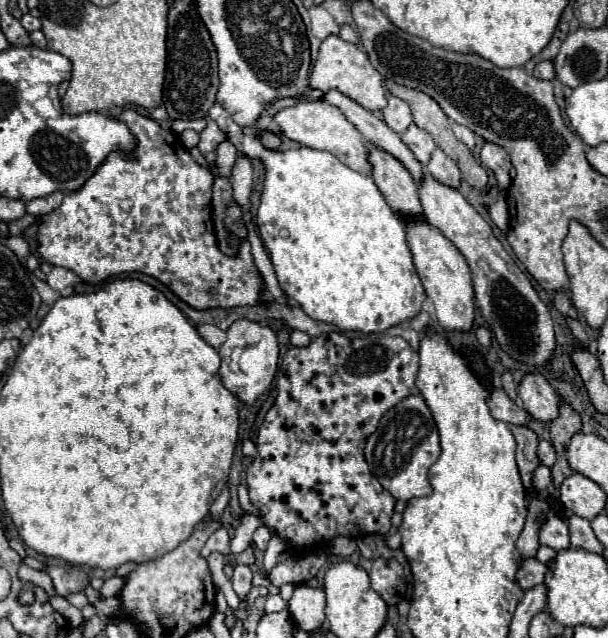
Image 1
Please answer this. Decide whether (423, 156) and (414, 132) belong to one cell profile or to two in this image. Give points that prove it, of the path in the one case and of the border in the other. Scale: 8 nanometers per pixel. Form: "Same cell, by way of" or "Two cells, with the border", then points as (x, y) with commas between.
Same cell, by way of (423, 150)

